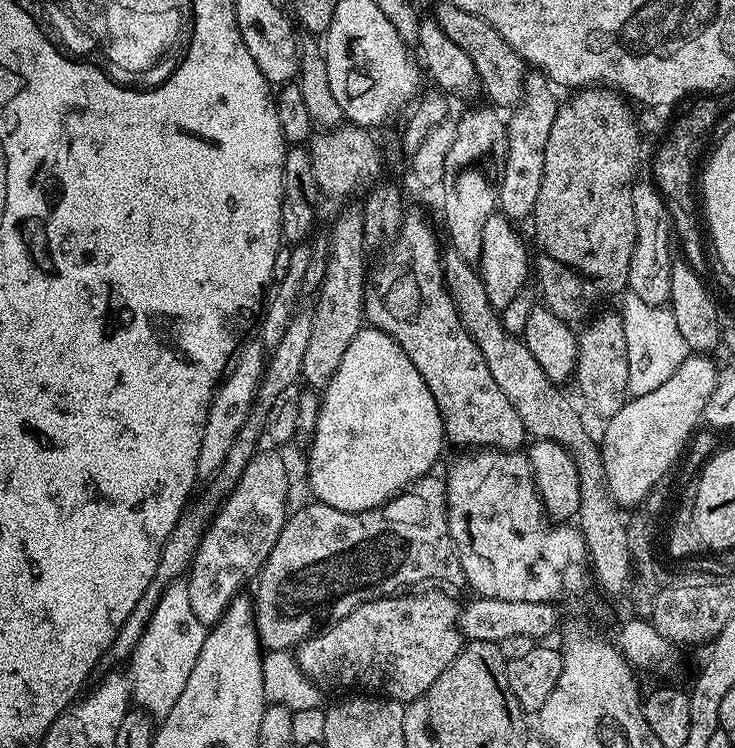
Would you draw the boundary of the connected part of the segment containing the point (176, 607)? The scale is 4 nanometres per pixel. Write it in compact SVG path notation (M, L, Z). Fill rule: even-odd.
M187 583L171 584L162 594L138 646L130 657L130 679L135 707L153 718L170 714L182 690L186 690L186 678L190 678L190 670L194 670L194 662L198 662L202 642L207 637L208 628L198 622L192 612Z

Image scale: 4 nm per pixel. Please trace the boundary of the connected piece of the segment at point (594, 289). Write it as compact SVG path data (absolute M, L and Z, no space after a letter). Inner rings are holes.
M589 86L569 96L572 97L565 99L556 112L554 126L550 126L542 190L538 190L538 202L530 220L536 223L536 244L540 247L540 257L534 260L534 272L540 275L543 303L558 314L558 318L577 322L595 306L596 300L615 292L623 293L628 288L630 258L636 245L632 185L637 179L636 159L640 156L642 128L638 116L632 113L633 105L615 88Z

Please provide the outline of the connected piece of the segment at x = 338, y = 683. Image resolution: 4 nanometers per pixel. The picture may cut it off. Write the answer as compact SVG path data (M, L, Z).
M420 590L415 594L386 594L381 600L360 604L346 618L307 637L294 652L301 674L323 690L371 690L373 693L383 694L389 700L401 702L427 697L438 674L442 674L442 670L446 670L446 666L454 662L466 641L460 634L461 601L456 601L448 590L424 591L428 590Z

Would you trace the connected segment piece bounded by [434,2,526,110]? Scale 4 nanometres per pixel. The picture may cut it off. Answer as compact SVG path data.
M451 2L438 5L434 19L450 39L453 39L466 54L472 56L479 87L484 87L485 94L493 100L489 101L500 110L515 109L524 97L526 65L523 58L512 49L510 42L506 42L506 38L502 38L502 34L498 34L494 26L466 10L458 10Z

